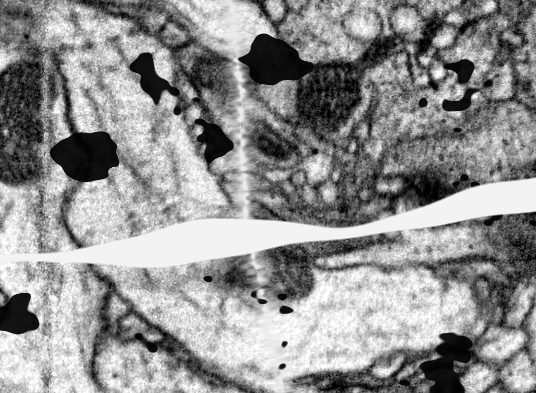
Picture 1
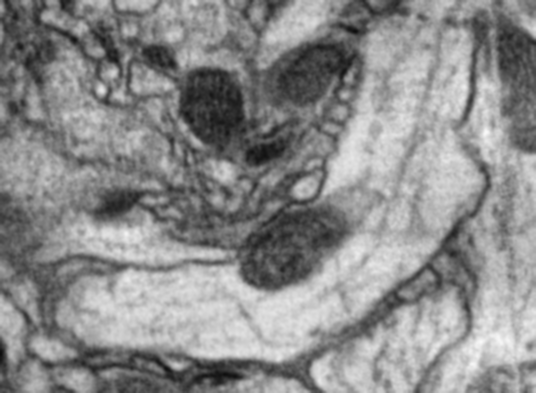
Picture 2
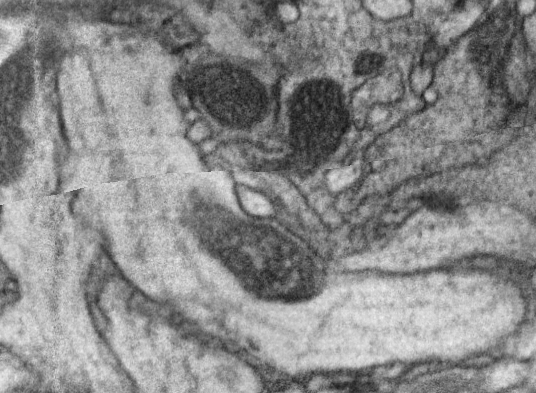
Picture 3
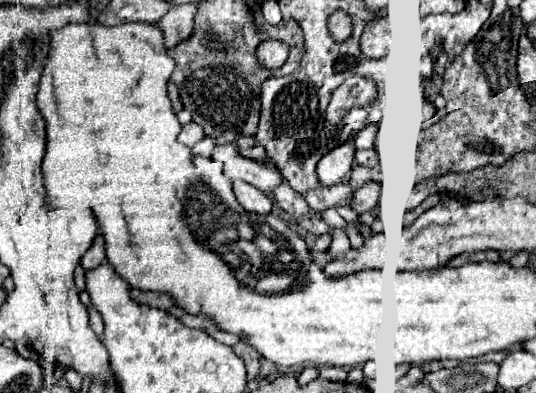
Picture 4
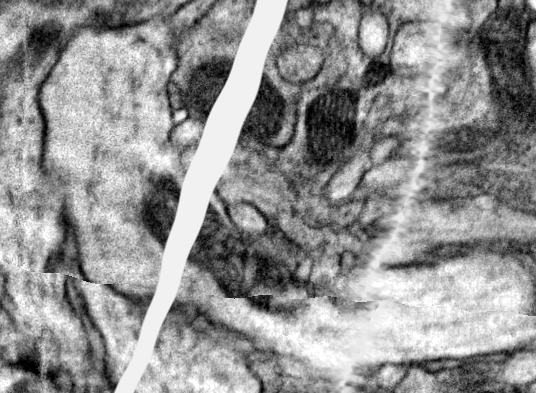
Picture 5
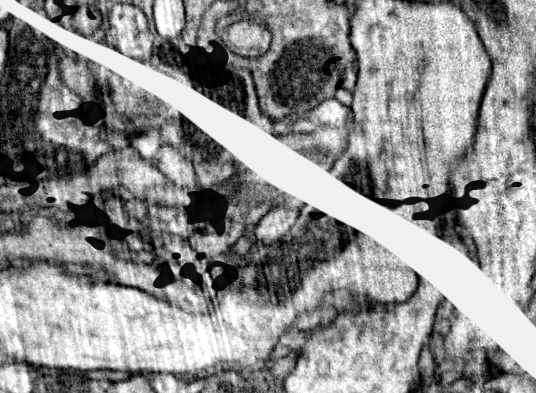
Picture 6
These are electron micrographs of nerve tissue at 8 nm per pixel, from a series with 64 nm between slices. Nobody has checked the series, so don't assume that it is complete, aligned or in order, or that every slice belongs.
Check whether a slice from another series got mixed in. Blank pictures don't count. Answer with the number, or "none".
none

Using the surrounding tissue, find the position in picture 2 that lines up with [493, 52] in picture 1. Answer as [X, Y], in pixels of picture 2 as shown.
[45, 66]

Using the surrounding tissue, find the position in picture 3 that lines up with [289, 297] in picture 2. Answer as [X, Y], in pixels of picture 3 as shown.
[277, 311]

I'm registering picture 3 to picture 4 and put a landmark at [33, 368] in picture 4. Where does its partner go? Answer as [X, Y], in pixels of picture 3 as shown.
[40, 374]

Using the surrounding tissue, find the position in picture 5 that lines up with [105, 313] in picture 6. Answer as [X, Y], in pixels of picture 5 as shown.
[421, 296]

